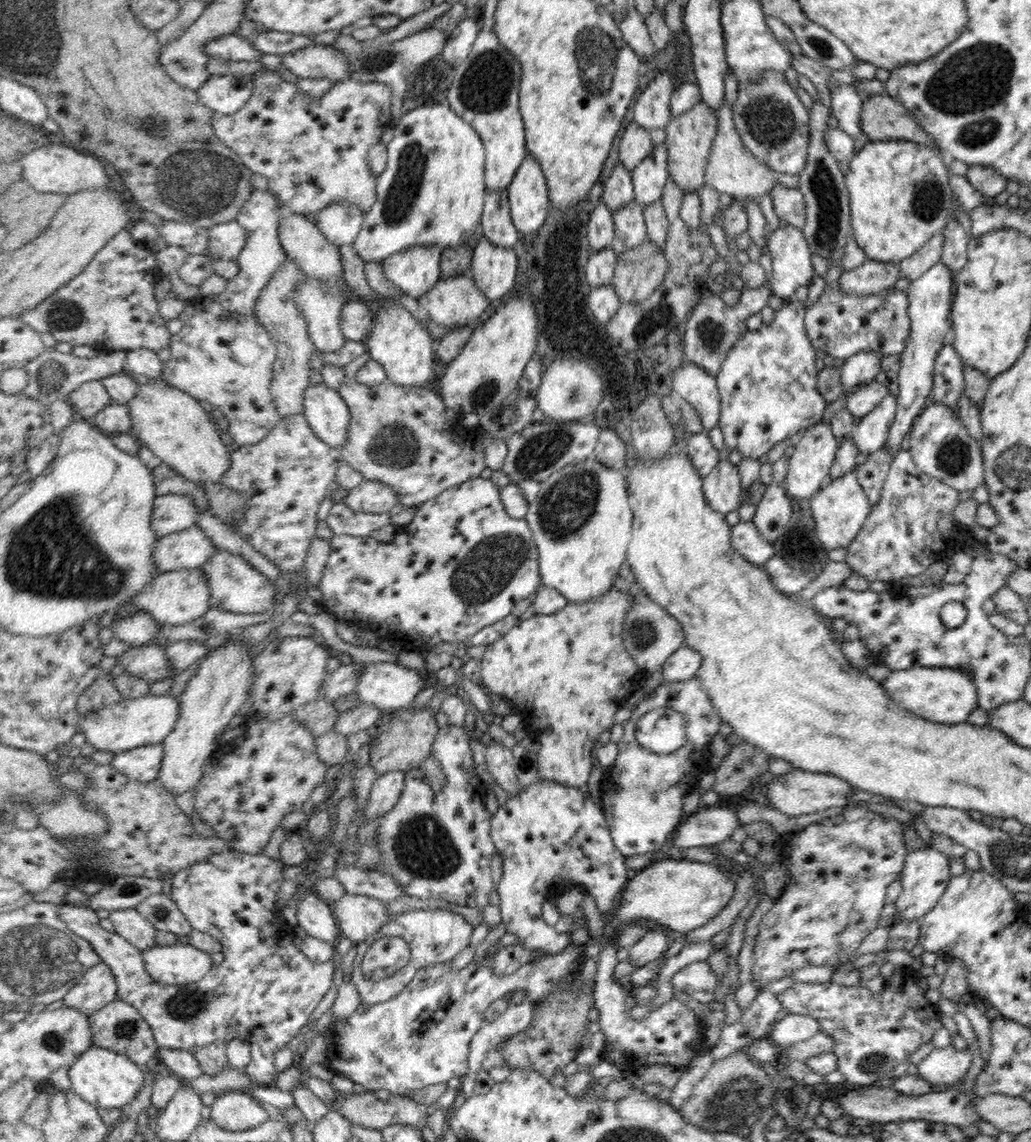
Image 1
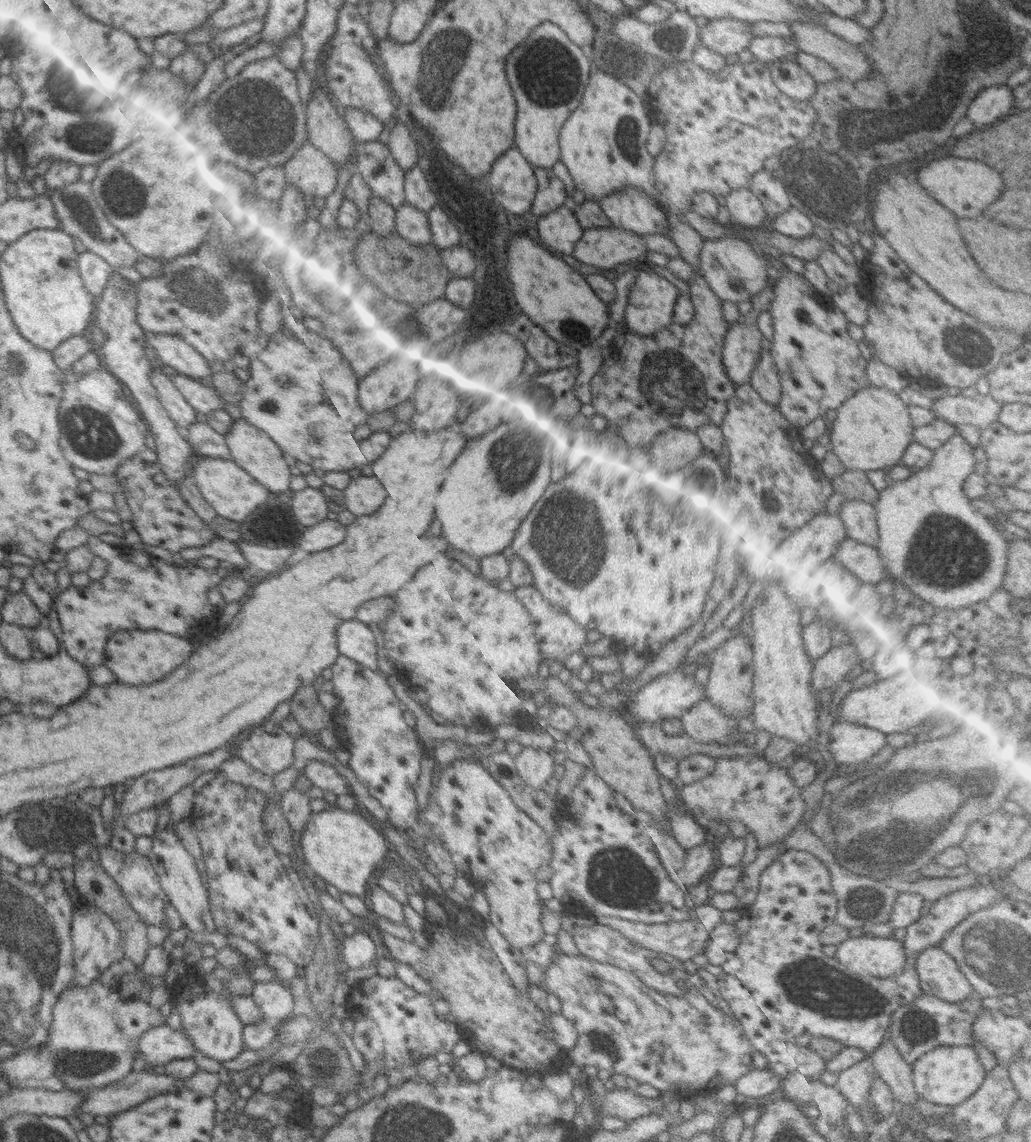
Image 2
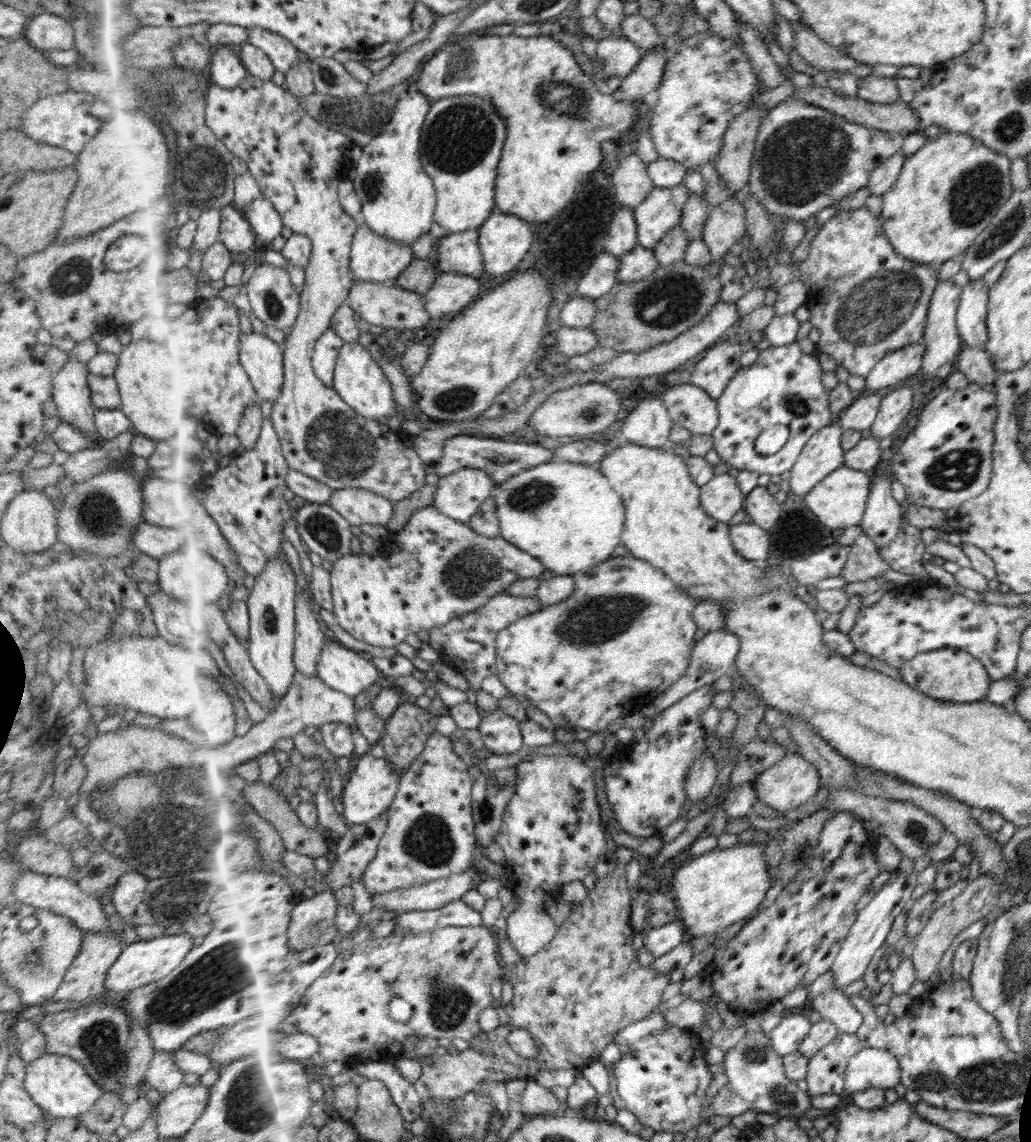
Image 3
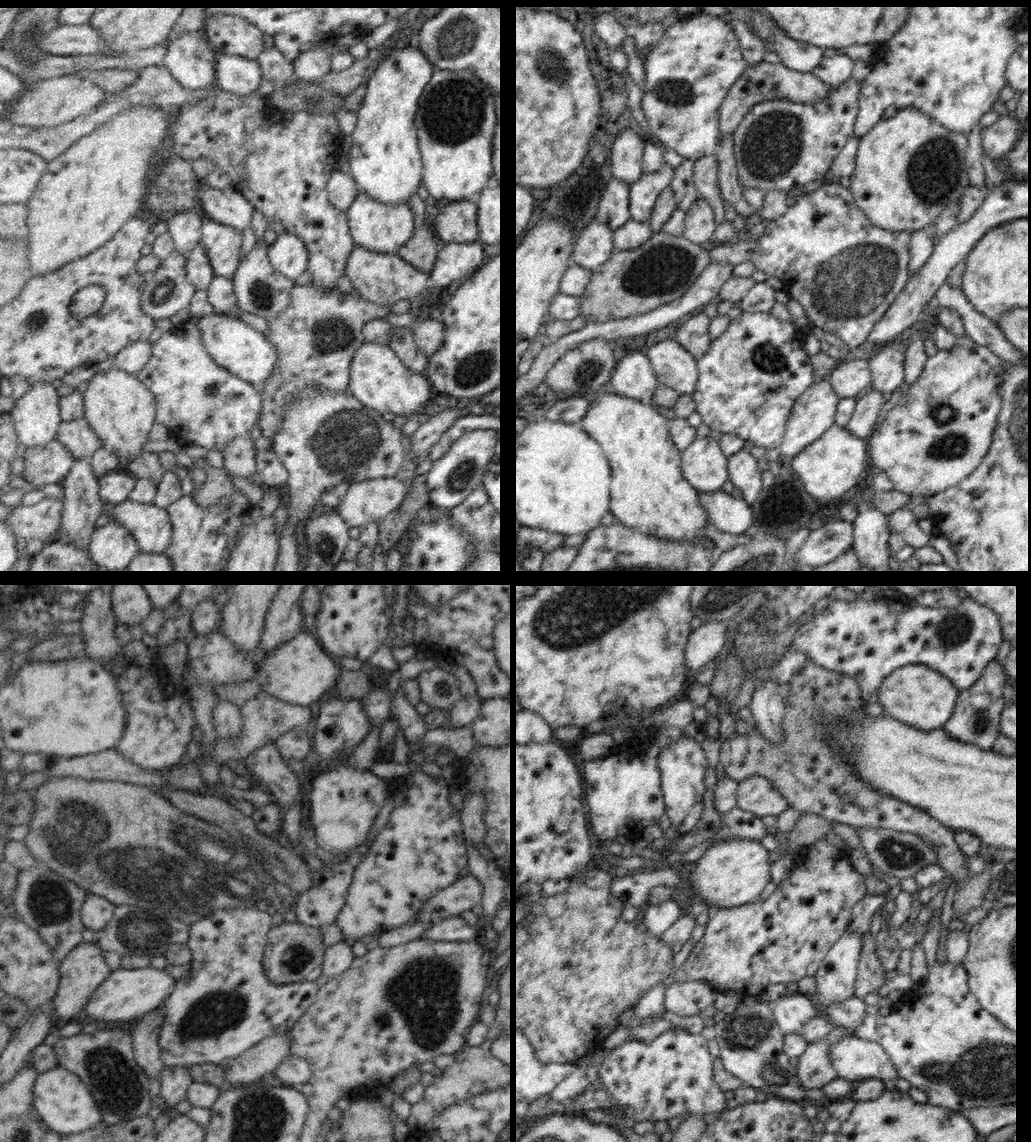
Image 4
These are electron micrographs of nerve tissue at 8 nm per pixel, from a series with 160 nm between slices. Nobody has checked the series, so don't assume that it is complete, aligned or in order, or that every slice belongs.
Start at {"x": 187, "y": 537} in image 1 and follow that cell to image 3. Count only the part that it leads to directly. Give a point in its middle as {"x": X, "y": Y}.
{"x": 150, "y": 541}

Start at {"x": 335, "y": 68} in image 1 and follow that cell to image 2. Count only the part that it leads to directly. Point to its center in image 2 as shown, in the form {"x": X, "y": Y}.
{"x": 725, "y": 37}

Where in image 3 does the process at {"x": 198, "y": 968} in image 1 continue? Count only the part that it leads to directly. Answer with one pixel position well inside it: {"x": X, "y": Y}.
{"x": 137, "y": 965}

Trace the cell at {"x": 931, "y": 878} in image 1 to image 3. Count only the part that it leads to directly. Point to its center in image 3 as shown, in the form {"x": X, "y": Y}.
{"x": 870, "y": 927}

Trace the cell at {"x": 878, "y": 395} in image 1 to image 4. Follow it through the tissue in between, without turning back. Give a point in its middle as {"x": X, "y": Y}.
{"x": 848, "y": 380}

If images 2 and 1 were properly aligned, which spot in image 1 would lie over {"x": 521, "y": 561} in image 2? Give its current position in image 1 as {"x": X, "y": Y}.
{"x": 529, "y": 583}

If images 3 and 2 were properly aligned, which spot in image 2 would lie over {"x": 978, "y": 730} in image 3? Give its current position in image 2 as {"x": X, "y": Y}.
{"x": 109, "y": 713}

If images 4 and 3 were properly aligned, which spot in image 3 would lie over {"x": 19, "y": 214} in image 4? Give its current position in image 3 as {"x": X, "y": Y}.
{"x": 64, "y": 160}

